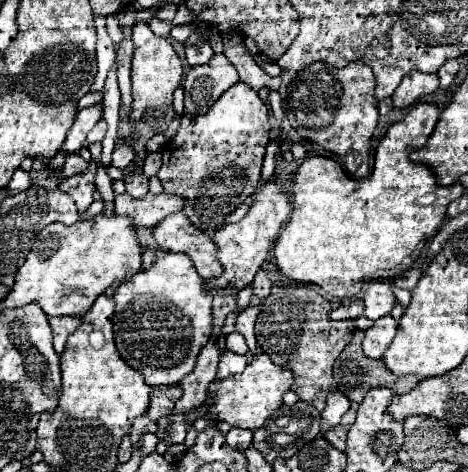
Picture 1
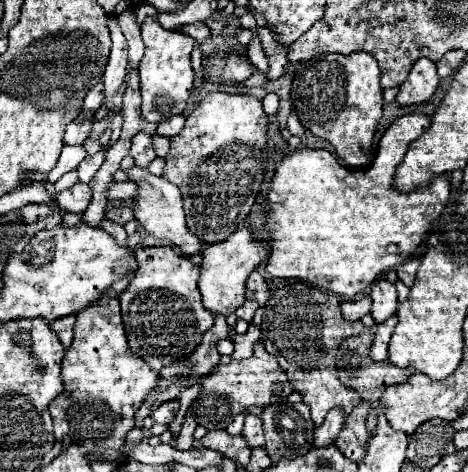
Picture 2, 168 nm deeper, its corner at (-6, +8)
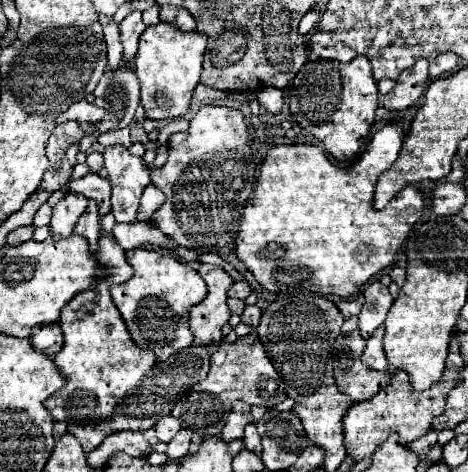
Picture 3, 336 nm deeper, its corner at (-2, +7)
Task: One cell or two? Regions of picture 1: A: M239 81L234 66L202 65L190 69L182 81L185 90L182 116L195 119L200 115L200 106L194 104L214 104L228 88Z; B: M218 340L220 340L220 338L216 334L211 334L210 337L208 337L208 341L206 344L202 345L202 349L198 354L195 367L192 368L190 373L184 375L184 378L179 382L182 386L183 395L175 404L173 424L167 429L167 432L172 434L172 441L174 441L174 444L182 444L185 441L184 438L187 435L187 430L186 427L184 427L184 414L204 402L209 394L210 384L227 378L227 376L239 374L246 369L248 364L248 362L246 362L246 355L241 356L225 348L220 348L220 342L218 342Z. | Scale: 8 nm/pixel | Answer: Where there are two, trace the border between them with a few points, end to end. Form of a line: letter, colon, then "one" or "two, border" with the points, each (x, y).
A: one
B: two, border (225, 349), (217, 361), (214, 381)

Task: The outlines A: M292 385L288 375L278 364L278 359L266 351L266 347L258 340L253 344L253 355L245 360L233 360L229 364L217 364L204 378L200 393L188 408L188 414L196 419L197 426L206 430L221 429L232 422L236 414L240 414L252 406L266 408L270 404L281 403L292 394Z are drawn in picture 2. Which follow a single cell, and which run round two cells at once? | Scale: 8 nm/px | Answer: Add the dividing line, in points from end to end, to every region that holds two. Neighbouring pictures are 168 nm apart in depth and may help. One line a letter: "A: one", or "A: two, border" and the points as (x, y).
A: one

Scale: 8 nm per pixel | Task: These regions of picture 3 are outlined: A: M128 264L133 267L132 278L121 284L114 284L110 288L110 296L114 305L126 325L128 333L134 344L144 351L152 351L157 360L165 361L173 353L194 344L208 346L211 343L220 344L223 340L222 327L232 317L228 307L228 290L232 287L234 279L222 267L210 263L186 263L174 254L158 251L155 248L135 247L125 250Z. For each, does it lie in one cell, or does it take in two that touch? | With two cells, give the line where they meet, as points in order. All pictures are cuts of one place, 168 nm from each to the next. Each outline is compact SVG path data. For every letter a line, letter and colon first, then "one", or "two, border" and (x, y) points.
A: two, border (195, 266), (205, 282), (206, 294), (188, 312), (188, 327), (192, 332), (193, 343)

